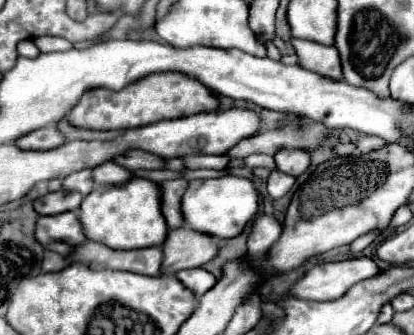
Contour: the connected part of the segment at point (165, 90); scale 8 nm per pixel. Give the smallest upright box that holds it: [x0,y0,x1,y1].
[67,72,219,130]

